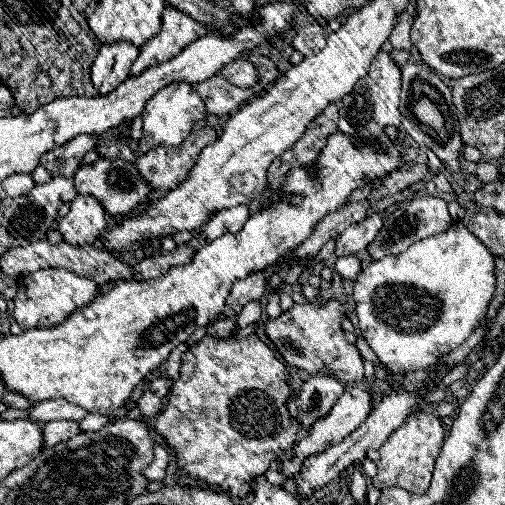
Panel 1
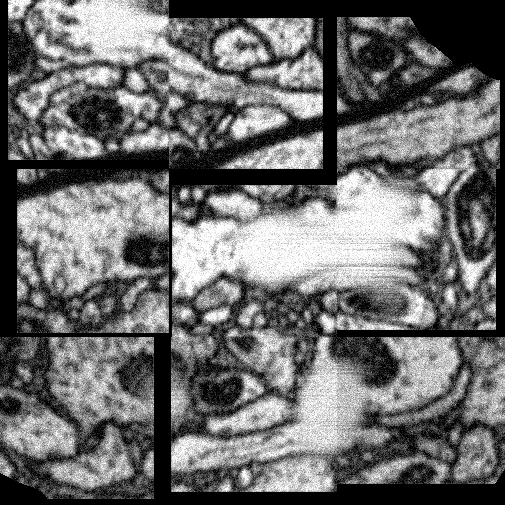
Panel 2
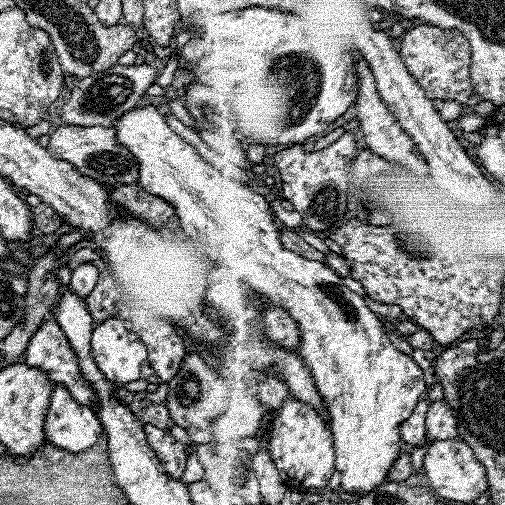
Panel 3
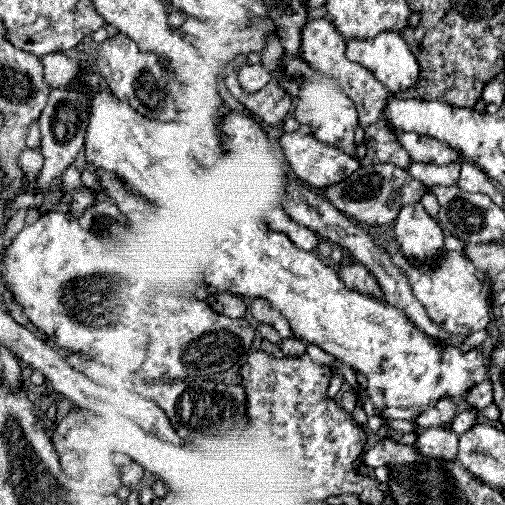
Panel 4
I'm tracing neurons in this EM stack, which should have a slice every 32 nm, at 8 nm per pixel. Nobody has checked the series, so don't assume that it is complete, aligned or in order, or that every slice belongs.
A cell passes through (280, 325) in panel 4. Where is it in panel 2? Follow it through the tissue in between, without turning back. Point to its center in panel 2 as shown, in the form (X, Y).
(226, 291)

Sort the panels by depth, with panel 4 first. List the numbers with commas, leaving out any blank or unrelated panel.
4, 3, 2, 1

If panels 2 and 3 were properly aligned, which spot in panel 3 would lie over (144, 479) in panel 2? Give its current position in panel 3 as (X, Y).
(494, 190)

